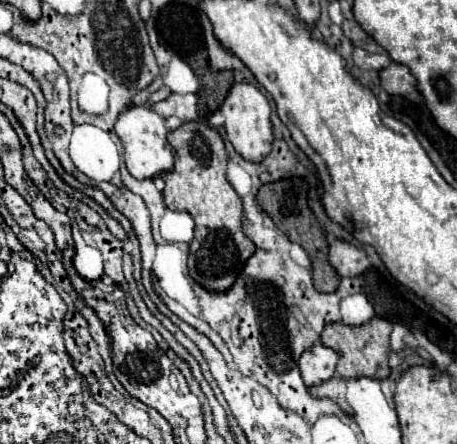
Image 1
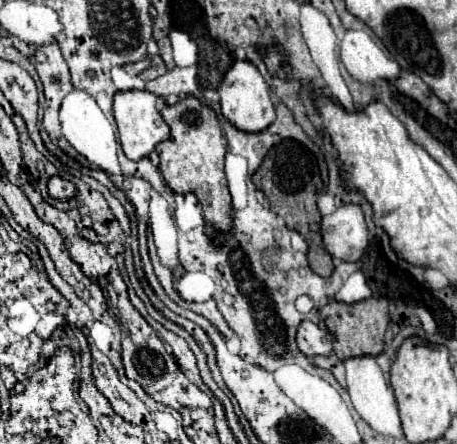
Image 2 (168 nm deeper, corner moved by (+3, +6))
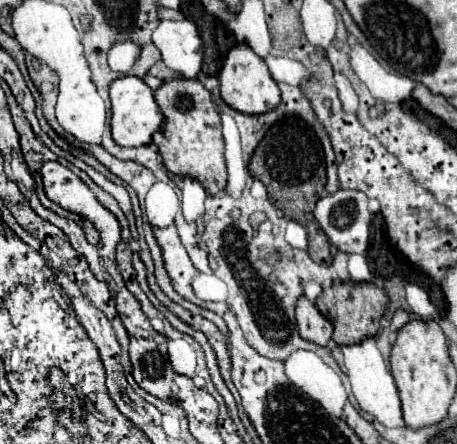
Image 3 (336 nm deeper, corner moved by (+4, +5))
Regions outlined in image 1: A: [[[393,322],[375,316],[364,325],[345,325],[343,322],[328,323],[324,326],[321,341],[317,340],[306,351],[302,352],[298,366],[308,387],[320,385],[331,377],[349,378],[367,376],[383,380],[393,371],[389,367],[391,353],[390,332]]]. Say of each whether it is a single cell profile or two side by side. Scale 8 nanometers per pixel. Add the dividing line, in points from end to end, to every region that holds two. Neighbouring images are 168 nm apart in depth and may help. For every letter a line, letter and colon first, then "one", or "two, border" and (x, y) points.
A: two, border (321, 341), (329, 346), (337, 355), (338, 358), (335, 364), (337, 375)

